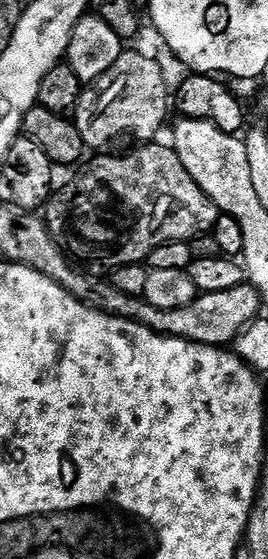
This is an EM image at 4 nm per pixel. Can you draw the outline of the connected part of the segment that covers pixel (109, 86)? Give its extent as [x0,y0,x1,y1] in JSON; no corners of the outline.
[74,50,170,150]

